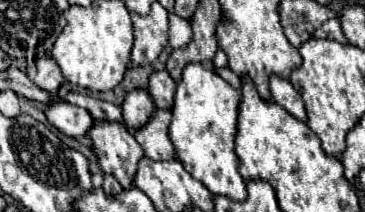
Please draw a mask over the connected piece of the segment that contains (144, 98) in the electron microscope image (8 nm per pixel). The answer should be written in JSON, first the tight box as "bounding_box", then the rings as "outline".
{"bounding_box":[121,89,155,131],"outline":[[[135,89],[135,91],[131,91],[131,93],[125,97],[121,109],[123,109],[125,125],[127,125],[129,129],[139,131],[139,129],[145,127],[145,125],[149,123],[149,119],[153,117],[153,113],[155,113],[155,103],[151,101],[151,97],[149,97],[147,91]]]}

